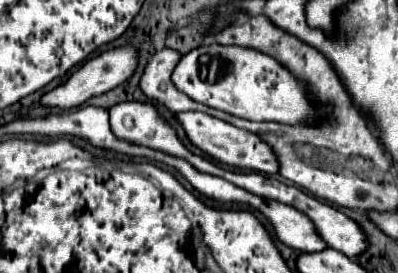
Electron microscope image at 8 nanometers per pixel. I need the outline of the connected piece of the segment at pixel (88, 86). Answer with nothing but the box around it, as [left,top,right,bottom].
[40,48,138,110]

